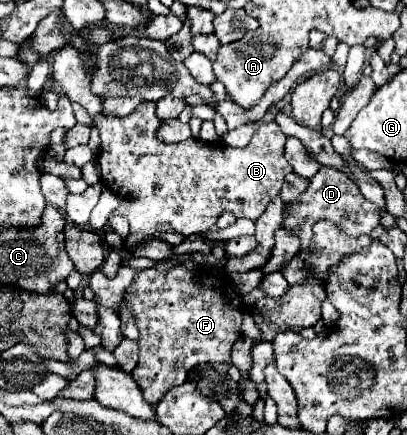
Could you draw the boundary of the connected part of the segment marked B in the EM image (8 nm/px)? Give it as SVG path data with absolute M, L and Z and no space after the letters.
M69 45L59 49L53 55L51 79L65 89L71 102L87 107L89 115L95 117L101 135L101 153L97 155L101 179L111 191L123 197L117 213L125 215L131 225L131 233L125 239L129 251L159 237L157 229L161 225L169 225L189 237L211 229L225 211L255 221L269 201L279 195L283 177L293 169L283 157L285 135L277 123L261 125L245 149L233 149L229 145L219 147L217 143L209 145L199 139L187 139L179 145L159 145L159 141L155 141L155 125L147 123L147 117L157 117L155 101L143 101L135 113L123 119L99 117L101 107L99 99L89 89L89 77L83 69L85 59L83 53Z

